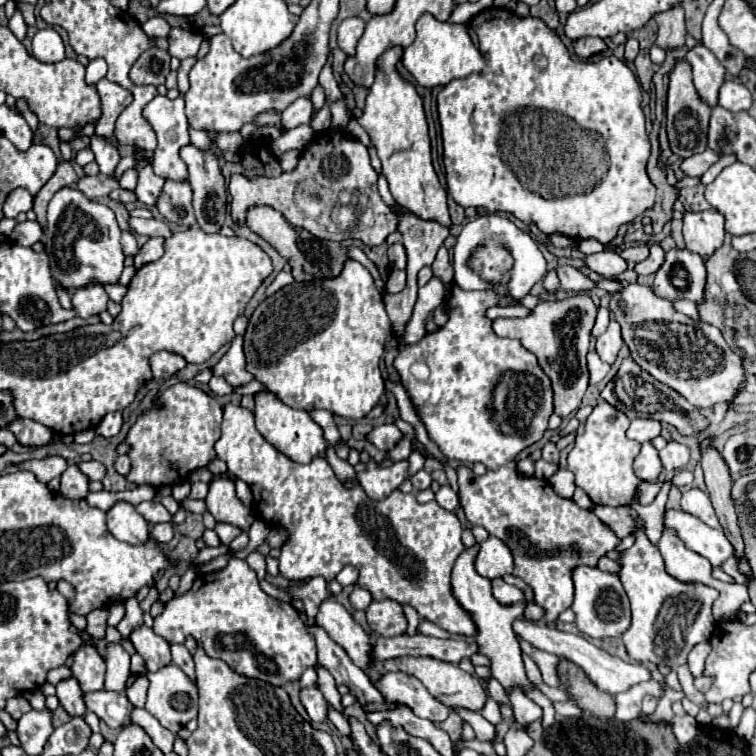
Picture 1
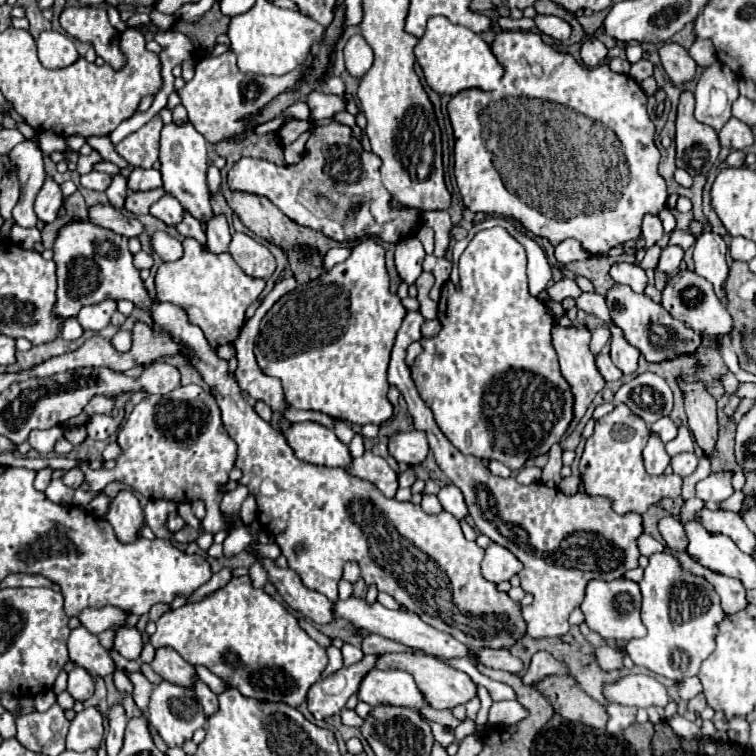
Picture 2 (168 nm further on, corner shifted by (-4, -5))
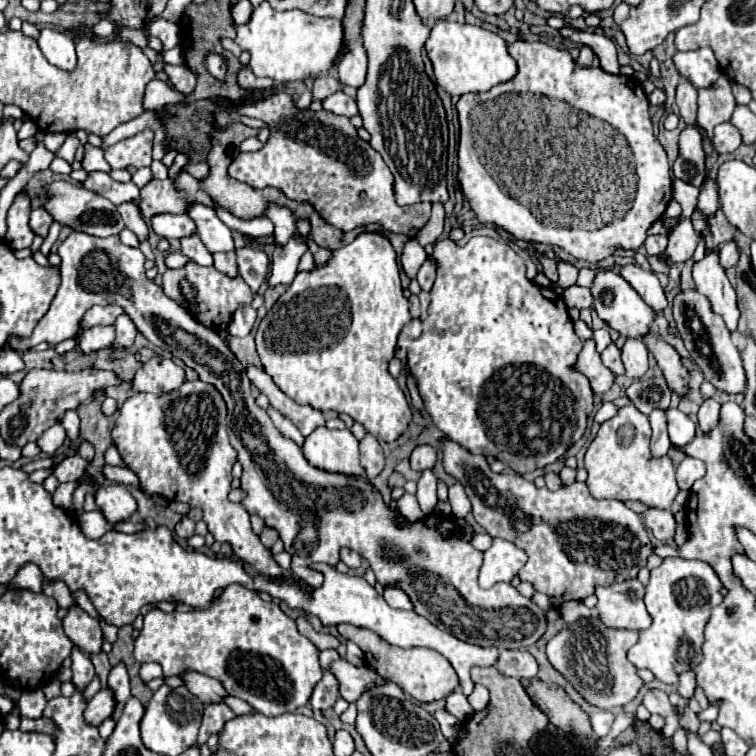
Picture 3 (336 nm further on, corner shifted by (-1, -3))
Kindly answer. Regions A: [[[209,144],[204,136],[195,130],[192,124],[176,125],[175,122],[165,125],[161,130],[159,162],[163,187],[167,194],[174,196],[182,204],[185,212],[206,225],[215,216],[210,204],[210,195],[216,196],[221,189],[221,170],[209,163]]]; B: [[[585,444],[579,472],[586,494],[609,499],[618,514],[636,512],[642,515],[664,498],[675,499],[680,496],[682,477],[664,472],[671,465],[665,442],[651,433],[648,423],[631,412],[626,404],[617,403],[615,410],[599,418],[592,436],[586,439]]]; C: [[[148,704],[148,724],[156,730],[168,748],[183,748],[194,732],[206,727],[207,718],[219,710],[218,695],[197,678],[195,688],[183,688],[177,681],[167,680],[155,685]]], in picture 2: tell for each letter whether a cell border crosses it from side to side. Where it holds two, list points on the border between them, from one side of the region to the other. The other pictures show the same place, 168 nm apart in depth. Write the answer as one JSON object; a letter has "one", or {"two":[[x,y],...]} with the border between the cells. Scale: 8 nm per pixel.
{"A":{"two":[[209,163],[206,172],[206,183],[211,194]]},"B":{"two":[[651,433],[642,450],[644,468],[651,474],[664,474]]},"C":{"two":[[193,688],[202,706],[203,713],[207,717]]}}

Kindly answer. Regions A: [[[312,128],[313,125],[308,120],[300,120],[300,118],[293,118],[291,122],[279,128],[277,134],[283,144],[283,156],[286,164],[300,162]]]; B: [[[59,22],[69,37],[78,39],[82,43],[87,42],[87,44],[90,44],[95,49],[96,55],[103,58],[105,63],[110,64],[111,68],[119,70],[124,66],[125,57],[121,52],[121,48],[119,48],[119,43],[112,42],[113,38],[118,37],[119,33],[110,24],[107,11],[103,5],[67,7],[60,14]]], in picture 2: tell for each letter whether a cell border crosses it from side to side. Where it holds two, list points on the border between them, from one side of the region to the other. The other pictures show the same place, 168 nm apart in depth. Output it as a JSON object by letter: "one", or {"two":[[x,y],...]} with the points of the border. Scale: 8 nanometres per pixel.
{"A":{"two":[[310,130],[306,130],[291,143],[283,146]]},"B":"one"}

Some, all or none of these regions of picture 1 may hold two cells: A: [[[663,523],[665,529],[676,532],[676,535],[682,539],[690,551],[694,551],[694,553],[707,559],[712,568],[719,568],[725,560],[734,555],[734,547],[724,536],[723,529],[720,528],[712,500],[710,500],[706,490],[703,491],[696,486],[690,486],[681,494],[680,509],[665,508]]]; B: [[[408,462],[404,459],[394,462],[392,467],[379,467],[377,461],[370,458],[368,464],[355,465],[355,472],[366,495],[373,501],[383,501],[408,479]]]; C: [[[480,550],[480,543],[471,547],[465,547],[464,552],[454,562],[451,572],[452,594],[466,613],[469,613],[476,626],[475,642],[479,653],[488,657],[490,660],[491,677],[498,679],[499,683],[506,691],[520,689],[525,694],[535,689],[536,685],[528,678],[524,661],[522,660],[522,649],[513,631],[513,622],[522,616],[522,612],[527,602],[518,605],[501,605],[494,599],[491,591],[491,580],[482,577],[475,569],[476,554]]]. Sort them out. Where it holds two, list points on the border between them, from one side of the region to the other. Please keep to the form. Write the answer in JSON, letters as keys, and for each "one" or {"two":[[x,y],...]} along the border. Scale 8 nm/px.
{"A":{"two":[[680,508],[697,516],[708,525],[719,528]]},"B":"one","C":"one"}

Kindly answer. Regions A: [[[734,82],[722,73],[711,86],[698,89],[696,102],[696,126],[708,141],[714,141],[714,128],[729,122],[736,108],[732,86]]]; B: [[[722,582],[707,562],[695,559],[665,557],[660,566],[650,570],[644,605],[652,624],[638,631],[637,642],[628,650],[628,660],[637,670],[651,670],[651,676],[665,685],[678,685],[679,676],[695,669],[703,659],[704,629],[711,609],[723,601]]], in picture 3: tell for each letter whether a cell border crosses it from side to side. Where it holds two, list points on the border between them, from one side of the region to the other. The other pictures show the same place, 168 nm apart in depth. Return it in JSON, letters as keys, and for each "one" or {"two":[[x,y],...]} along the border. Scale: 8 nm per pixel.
{"A":"one","B":"one"}

